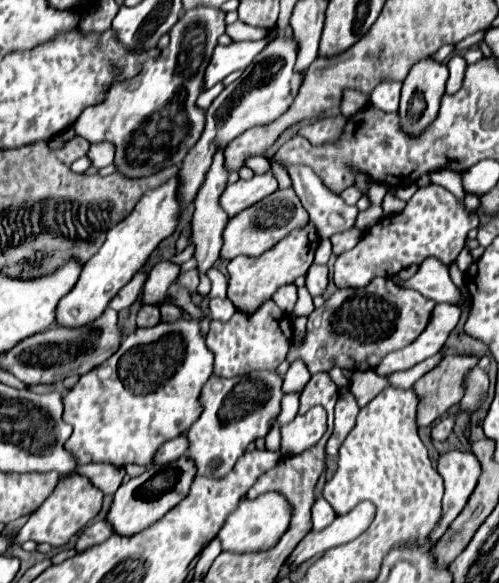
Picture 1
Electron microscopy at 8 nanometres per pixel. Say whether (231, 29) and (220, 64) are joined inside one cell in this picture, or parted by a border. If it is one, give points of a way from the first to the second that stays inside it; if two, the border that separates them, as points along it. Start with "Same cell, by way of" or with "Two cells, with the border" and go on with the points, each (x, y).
Two cells, with the border (233, 42), (256, 42), (257, 40), (262, 40), (263, 38), (265, 38), (265, 36), (269, 35), (270, 33)

